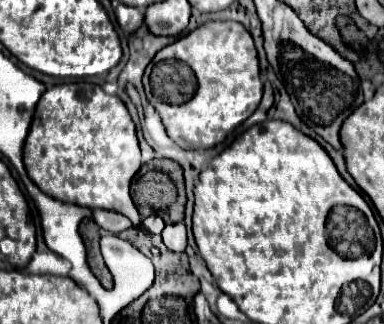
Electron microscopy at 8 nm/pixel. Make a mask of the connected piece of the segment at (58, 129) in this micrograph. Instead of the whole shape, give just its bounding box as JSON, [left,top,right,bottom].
[24,83,140,225]

